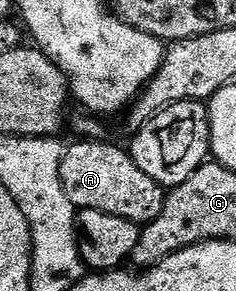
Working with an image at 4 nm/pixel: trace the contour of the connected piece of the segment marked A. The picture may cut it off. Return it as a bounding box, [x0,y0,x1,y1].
[61,140,165,224]

